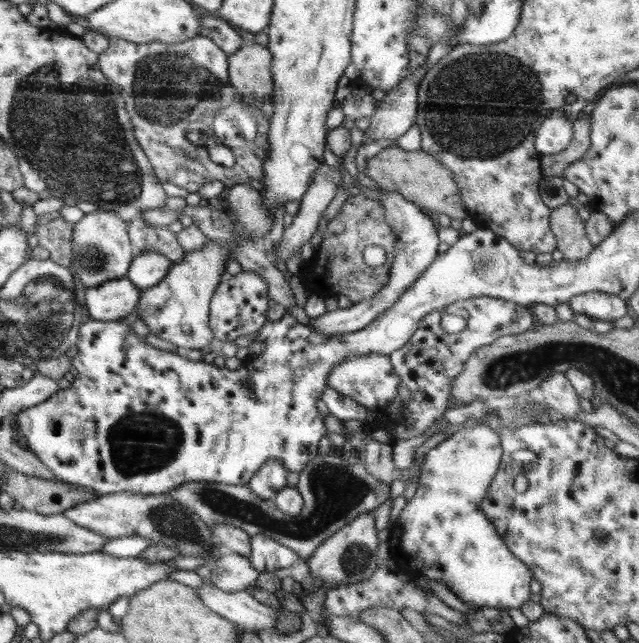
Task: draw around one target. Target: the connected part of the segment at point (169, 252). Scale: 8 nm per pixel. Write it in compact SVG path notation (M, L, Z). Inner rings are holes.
M137 216L128 222L132 254L138 256L146 251L156 251L167 256L173 263L184 258L185 250L180 246L174 232L167 226L152 226Z

